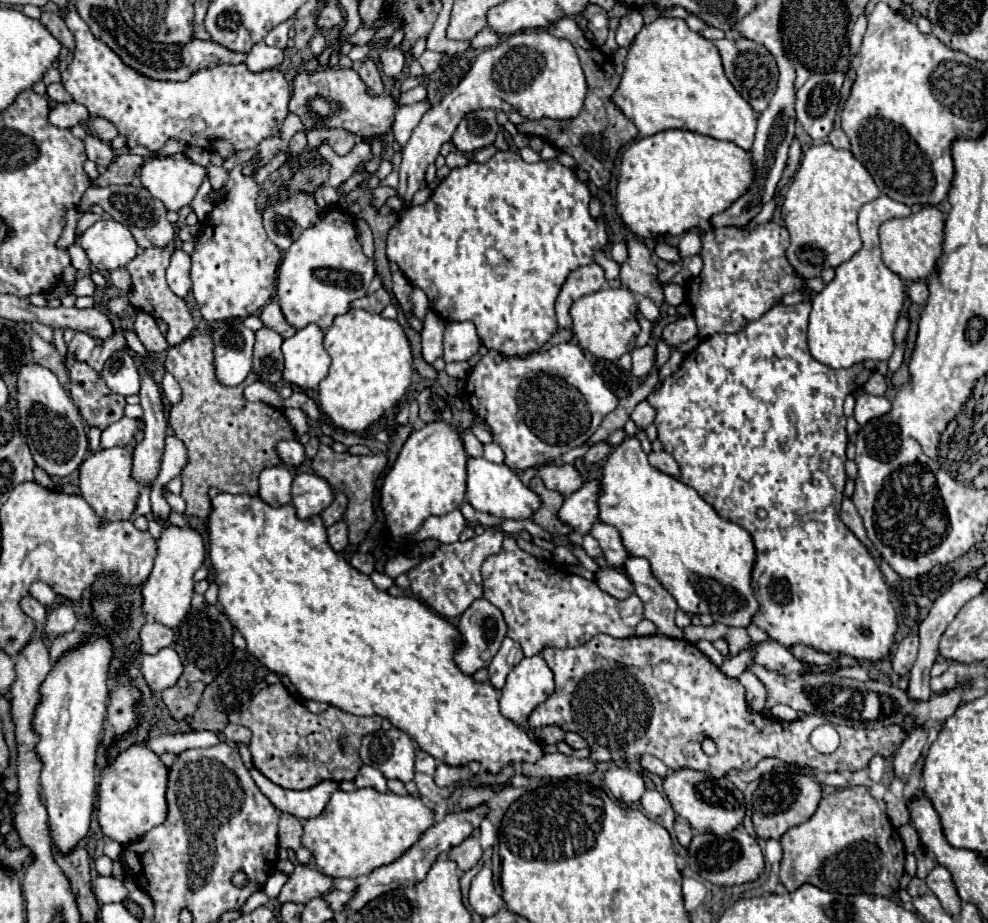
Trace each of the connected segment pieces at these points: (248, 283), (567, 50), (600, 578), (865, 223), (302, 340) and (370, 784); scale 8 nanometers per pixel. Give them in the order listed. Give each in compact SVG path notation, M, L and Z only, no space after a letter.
M235 166L231 170L225 184L227 194L215 204L191 252L191 292L207 322L247 318L259 312L275 290L281 252L263 230L257 208L259 186L253 178L243 176L241 168Z
M547 30L517 32L501 40L495 48L485 48L473 62L461 84L449 92L439 104L433 104L413 130L409 142L401 154L399 186L397 194L405 200L405 208L411 206L411 198L419 188L425 188L425 170L435 162L439 150L451 140L457 124L467 112L493 108L493 110L517 110L527 120L567 120L575 118L583 108L587 92L585 76L569 40L551 36Z
M603 566L595 572L595 584L603 592L607 592L615 598L621 598L621 600L633 594L631 580L621 570L613 570L613 568L607 568L607 566Z
M881 194L877 200L863 204L863 208L859 210L859 234L863 240L863 248L845 264L835 268L835 278L825 284L825 288L813 296L813 310L809 316L809 325L807 330L807 342L811 356L831 368L849 368L857 362L863 360L889 360L893 350L895 350L895 342L893 342L893 330L899 318L899 312L903 308L903 300L905 300L905 284L903 280L891 272L883 260L881 260L881 250L879 250L879 226L887 220L891 220L893 216L909 216L911 208L891 200L889 196Z
M307 324L307 328L297 330L295 336L285 338L283 346L281 346L281 352L283 352L283 358L285 358L285 362L283 362L283 378L289 384L295 384L295 386L299 386L303 390L315 390L319 386L319 382L327 376L331 358L323 348L323 332L321 332L321 328L317 324Z
M361 766L359 774L355 776L353 782L357 788L375 788L377 792L387 792L385 776L373 766Z

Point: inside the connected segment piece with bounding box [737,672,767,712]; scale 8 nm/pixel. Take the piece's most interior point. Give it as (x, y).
(755, 692)

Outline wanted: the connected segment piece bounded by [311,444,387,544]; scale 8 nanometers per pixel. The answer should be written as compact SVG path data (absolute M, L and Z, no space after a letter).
M321 444L317 456L313 458L313 470L317 476L327 480L333 488L333 492L343 492L347 496L347 510L345 510L345 522L349 528L349 542L359 544L365 538L365 532L371 528L375 522L375 512L373 512L373 490L375 482L381 474L381 470L387 466L387 458L379 454L371 456L353 456L353 454L337 454L333 448Z

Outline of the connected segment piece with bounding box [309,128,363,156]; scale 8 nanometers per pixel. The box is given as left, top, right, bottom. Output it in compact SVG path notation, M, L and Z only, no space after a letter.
M321 128L321 130L311 130L309 132L309 146L311 148L319 148L321 144L331 146L337 154L347 154L357 142L361 142L363 138L349 134L345 130L329 130L329 128Z

